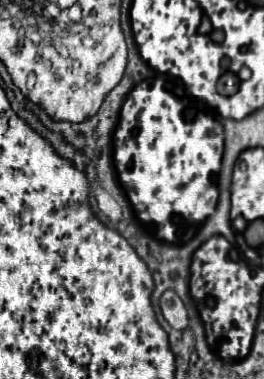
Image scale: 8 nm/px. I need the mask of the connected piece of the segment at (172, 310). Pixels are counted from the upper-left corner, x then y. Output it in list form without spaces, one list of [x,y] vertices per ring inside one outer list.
[[[168,290],[162,294],[160,298],[160,308],[164,318],[168,320],[168,324],[174,330],[186,330],[188,328],[188,312],[184,302],[180,300],[180,296],[174,290]]]

